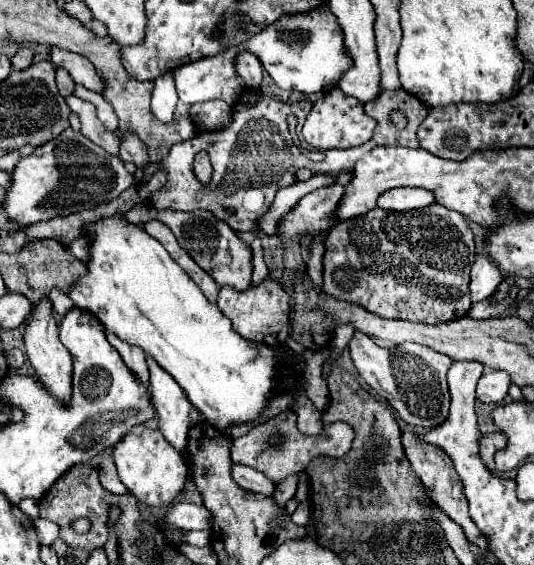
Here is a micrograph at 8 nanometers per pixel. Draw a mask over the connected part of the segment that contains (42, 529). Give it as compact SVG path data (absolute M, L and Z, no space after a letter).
M39 519L35 521L35 529L37 529L37 537L43 545L51 545L53 541L59 539L59 525L47 521L47 519Z

